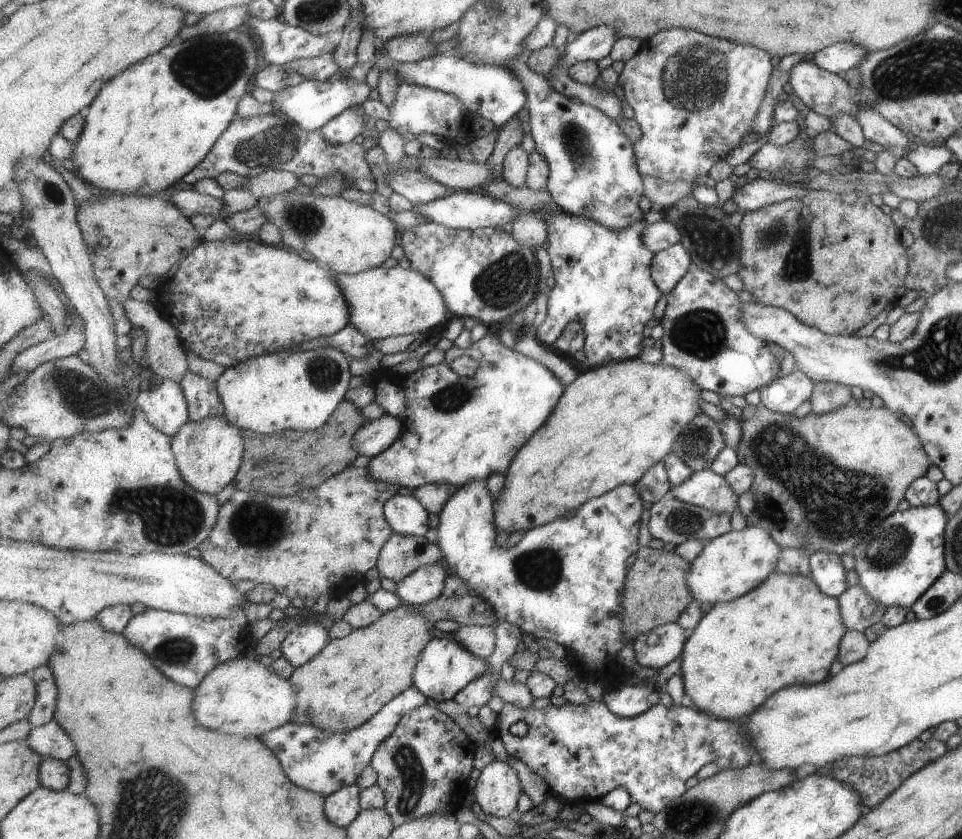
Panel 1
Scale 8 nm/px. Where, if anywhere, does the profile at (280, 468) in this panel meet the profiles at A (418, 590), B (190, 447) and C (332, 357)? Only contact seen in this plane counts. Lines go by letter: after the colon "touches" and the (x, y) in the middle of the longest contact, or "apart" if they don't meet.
A: apart
B: touches (244, 455)
C: touches (293, 428)

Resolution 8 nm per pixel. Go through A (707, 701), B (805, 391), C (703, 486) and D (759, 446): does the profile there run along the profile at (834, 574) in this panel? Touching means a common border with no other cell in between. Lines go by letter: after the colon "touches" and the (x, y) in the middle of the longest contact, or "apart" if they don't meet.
A: touches (820, 589)
B: apart
C: apart
D: touches (825, 551)

